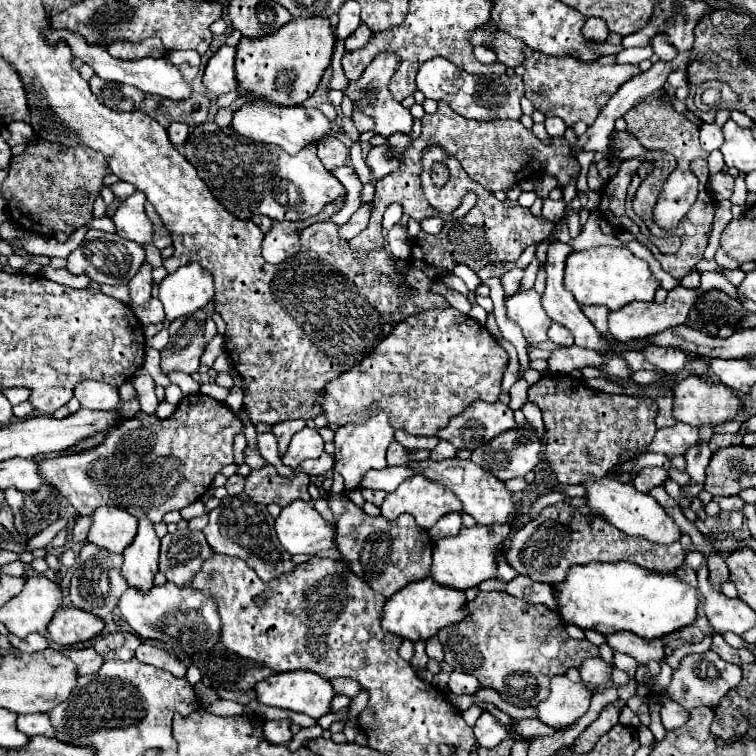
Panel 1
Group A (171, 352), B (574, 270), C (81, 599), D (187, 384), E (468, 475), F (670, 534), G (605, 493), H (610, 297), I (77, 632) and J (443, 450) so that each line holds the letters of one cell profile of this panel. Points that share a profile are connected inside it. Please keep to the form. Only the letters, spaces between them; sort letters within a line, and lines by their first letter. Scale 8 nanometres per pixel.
A
B H
C
D
E
F G
I
J

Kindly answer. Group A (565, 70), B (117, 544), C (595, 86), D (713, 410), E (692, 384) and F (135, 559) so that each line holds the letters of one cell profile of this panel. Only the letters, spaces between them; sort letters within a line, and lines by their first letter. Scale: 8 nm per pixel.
A C
B
D E
F

